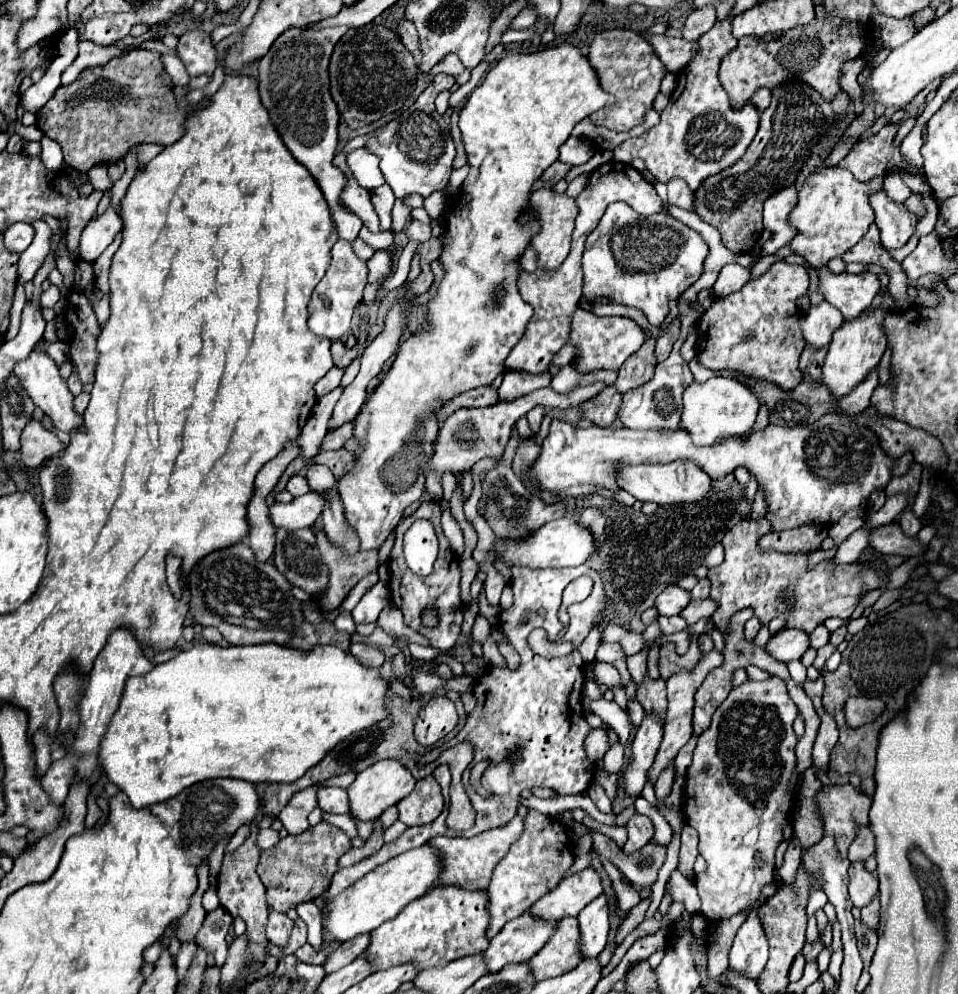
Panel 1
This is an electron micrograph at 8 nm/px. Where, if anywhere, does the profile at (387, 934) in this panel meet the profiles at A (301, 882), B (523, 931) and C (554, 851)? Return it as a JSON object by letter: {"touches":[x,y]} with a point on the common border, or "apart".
{"A":"apart","B":{"touches":[486,947]},"C":{"touches":[489,913]}}

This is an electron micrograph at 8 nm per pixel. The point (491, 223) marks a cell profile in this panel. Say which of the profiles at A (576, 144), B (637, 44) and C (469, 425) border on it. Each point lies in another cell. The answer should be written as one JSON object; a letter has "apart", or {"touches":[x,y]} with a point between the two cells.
{"A":{"touches":[561,144]},"B":{"touches":[601,87]},"C":{"touches":[430,456]}}

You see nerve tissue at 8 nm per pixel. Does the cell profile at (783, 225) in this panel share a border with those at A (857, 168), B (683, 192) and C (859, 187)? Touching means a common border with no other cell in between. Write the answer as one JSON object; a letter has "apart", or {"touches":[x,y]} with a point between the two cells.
{"A":"apart","B":"apart","C":{"touches":[791,222]}}

